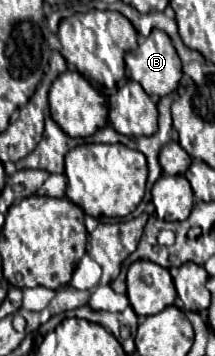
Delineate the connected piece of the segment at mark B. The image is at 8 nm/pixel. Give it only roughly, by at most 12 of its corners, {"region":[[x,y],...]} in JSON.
{"region":[[165,31],[125,55],[129,77],[159,99],[177,89],[181,59]]}

